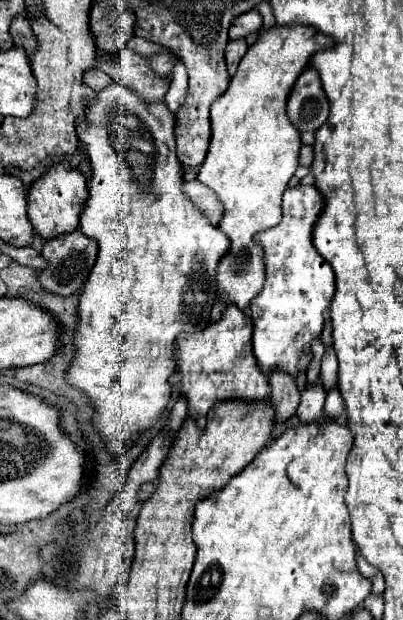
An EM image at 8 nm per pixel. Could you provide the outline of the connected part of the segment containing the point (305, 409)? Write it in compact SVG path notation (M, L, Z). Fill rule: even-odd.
M316 379L312 385L306 383L306 389L302 393L300 405L296 415L300 417L300 423L314 423L324 415L324 399L326 391L322 387L322 379Z

